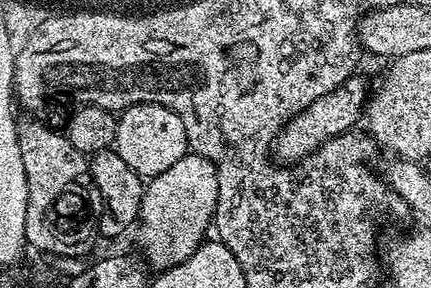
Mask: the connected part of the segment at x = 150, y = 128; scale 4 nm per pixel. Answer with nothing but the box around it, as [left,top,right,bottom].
[115,105,190,179]

